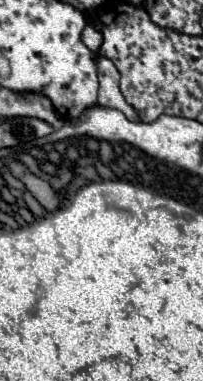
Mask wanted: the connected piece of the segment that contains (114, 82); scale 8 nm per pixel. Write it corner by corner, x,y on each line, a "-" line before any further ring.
99,59
97,63
97,75
99,75
99,101
101,107
119,109
127,119
139,121
135,109
125,101
125,97
119,91
119,71
109,59

